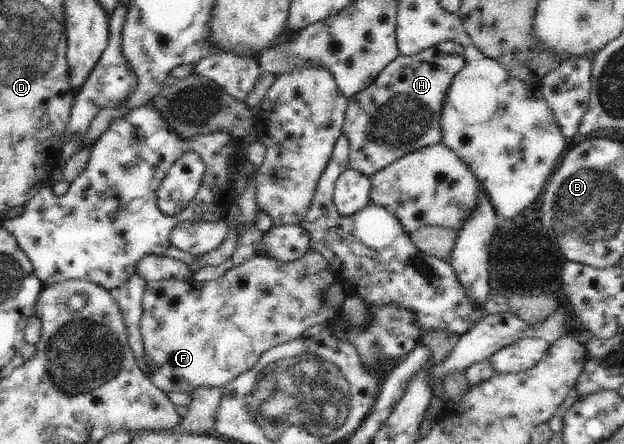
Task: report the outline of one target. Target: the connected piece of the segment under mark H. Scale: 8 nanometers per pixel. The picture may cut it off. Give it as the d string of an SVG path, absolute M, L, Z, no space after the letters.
M454 41L441 42L412 56L399 54L382 72L379 72L376 80L367 89L349 98L342 129L351 144L349 168L371 178L401 156L426 145L440 143L441 112L444 101L455 74L462 70L464 63L464 47Z

